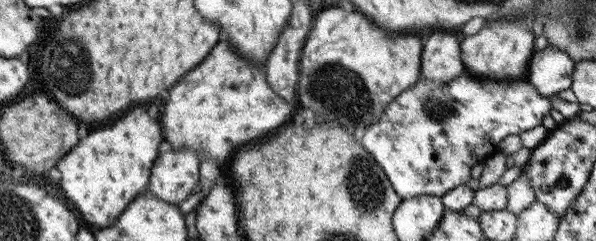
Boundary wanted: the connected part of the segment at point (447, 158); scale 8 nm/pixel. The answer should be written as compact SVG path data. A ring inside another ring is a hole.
M467 71L463 74L453 78L448 83L436 83L427 80L423 76L419 78L409 86L407 90L403 90L403 93L396 96L391 100L391 104L387 104L383 109L382 115L371 123L366 131L361 136L360 145L376 160L376 163L382 168L383 174L387 177L393 190L397 193L397 196L401 199L411 198L417 195L435 195L440 197L448 190L459 186L460 184L466 184L469 177L469 170L473 164L483 164L489 157L495 153L499 153L499 142L509 135L517 135L524 130L529 130L534 126L541 125L541 119L545 114L548 114L550 109L550 101L539 95L535 88L532 88L532 84L526 80L523 81L504 81L504 80L491 80L491 79L479 79L475 76L471 76Z

